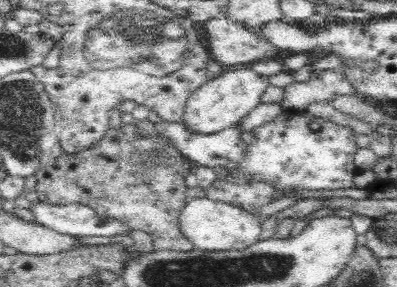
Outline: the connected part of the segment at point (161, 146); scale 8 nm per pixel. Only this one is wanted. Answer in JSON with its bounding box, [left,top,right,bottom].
[34,121,194,251]

